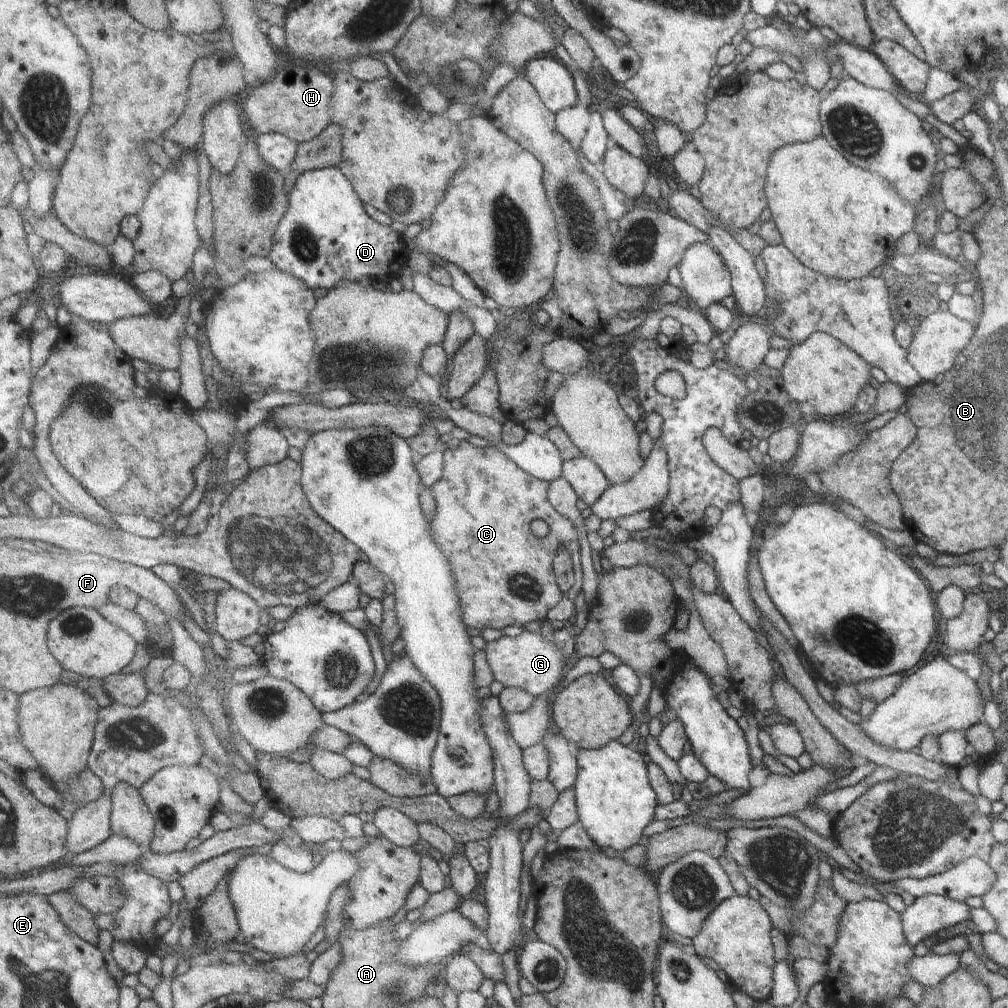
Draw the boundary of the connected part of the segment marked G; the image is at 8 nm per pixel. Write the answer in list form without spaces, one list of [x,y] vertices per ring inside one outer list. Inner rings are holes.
[[[523,632],[517,637],[503,637],[489,643],[484,654],[494,673],[494,679],[504,687],[523,688],[535,697],[554,690],[565,679],[569,664],[563,660],[562,646],[553,642],[551,637],[542,637],[532,632]]]

